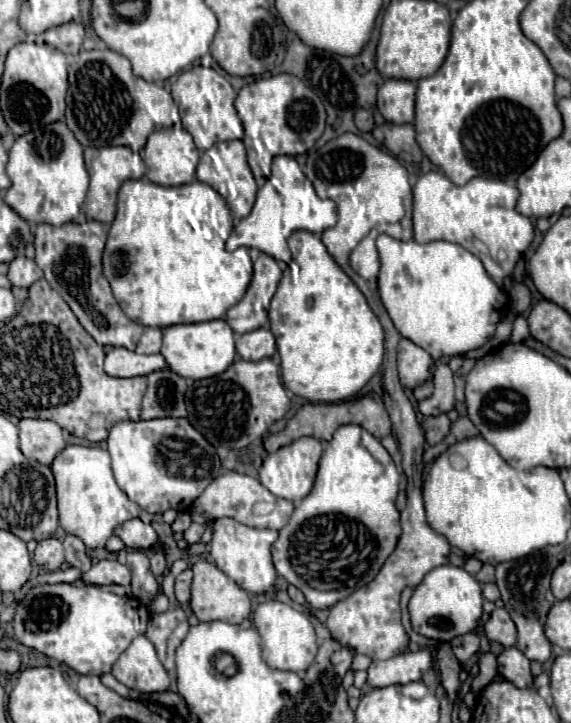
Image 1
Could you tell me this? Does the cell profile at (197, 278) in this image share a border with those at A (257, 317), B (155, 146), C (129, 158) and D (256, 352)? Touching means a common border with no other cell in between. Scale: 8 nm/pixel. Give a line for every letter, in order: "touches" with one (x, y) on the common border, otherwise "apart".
A: touches (245, 291)
B: touches (168, 185)
C: touches (116, 196)
D: apart

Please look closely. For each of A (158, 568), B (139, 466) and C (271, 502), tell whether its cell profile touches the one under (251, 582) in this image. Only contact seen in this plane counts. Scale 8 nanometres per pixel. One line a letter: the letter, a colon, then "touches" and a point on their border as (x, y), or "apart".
A: apart
B: apart
C: touches (246, 524)

